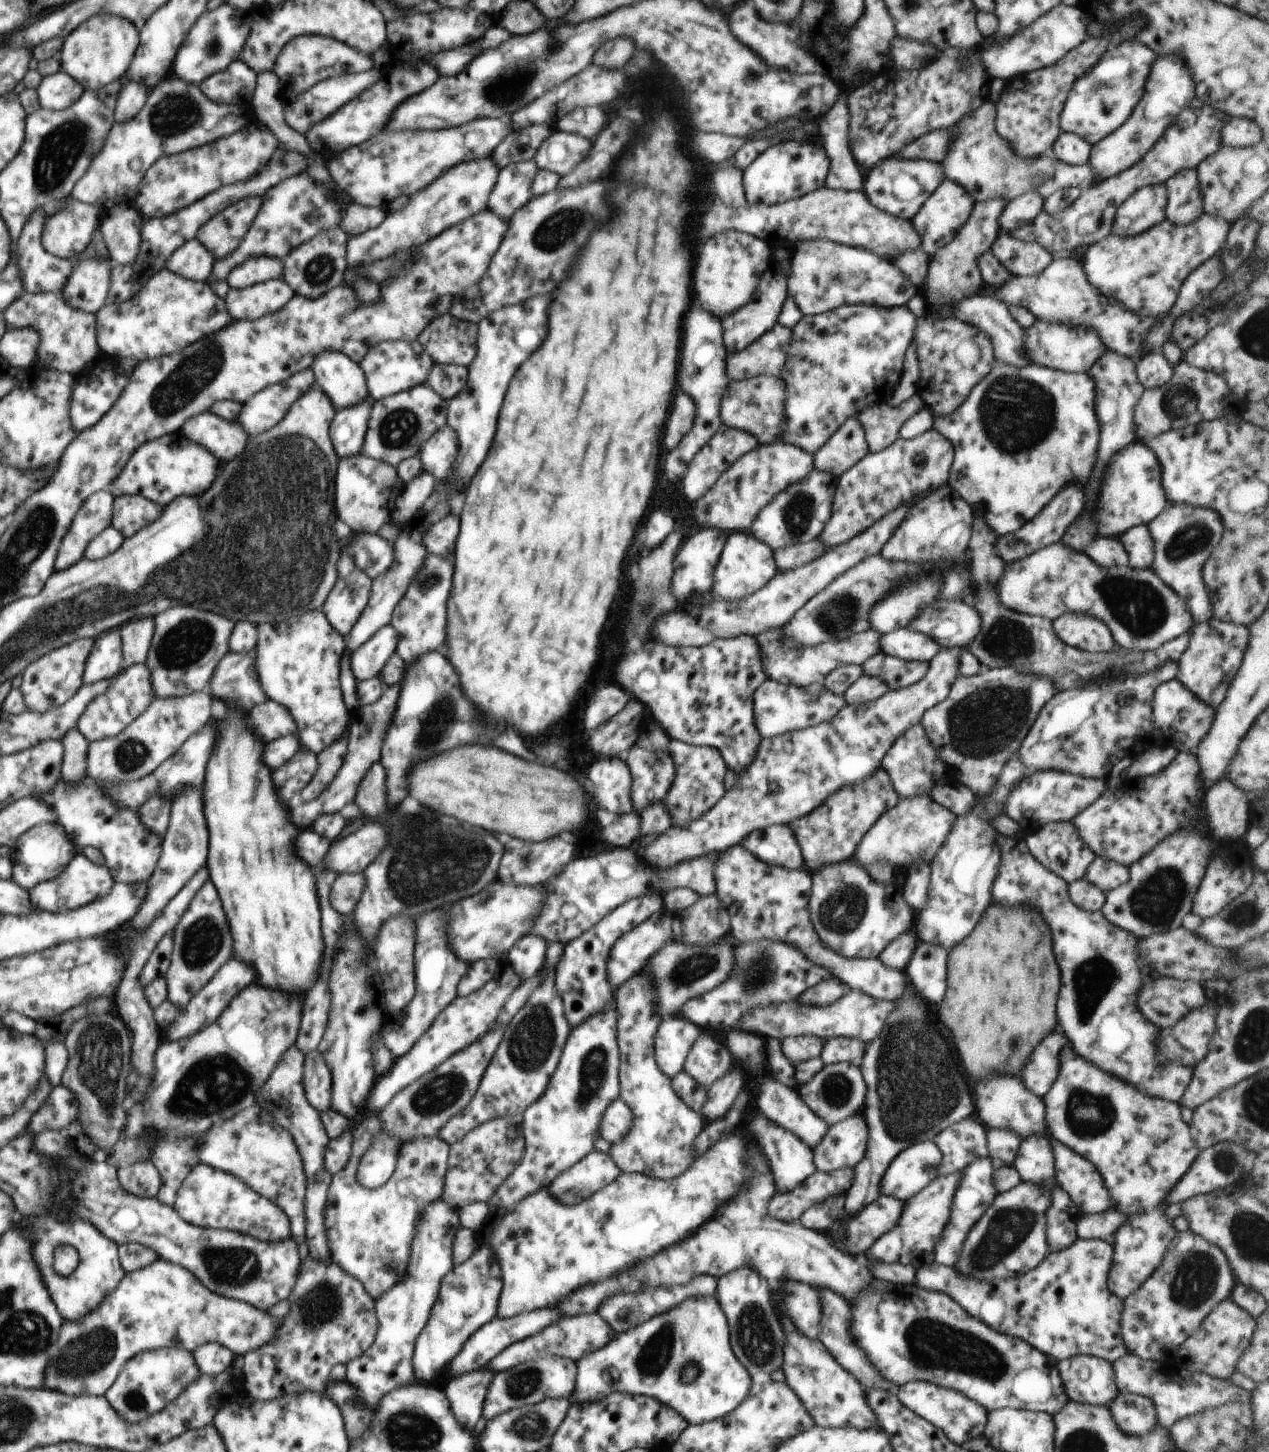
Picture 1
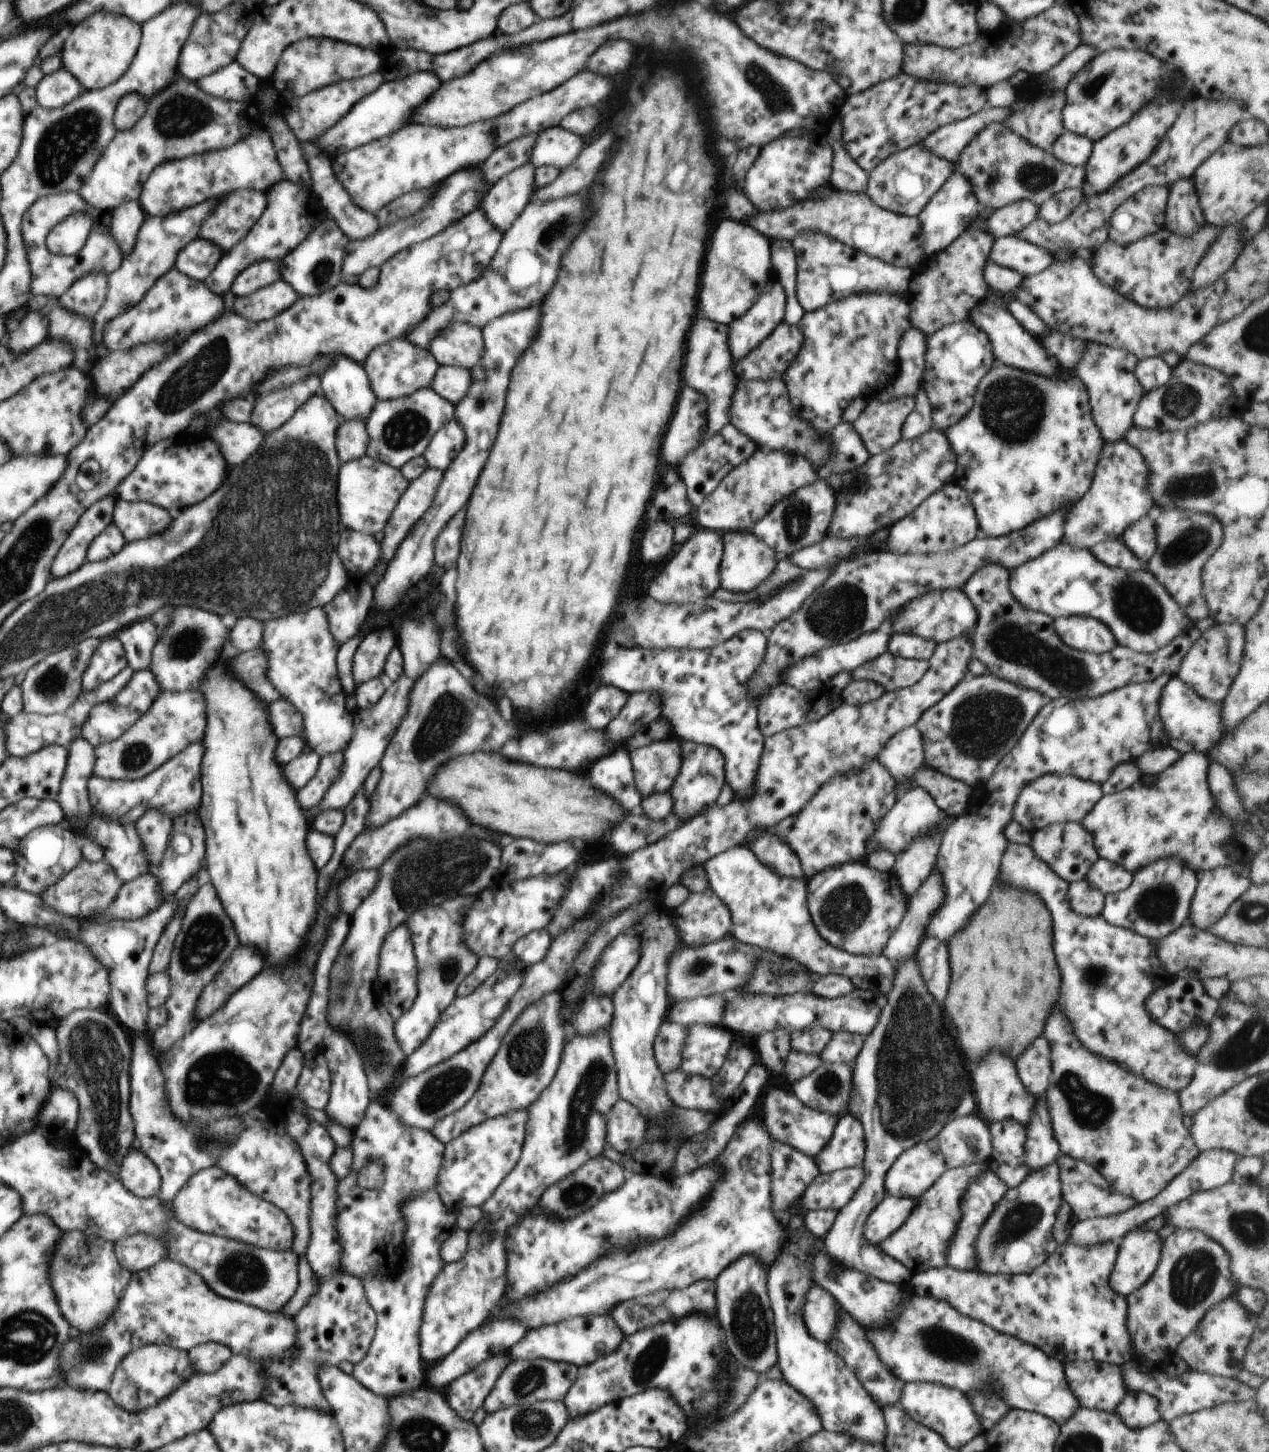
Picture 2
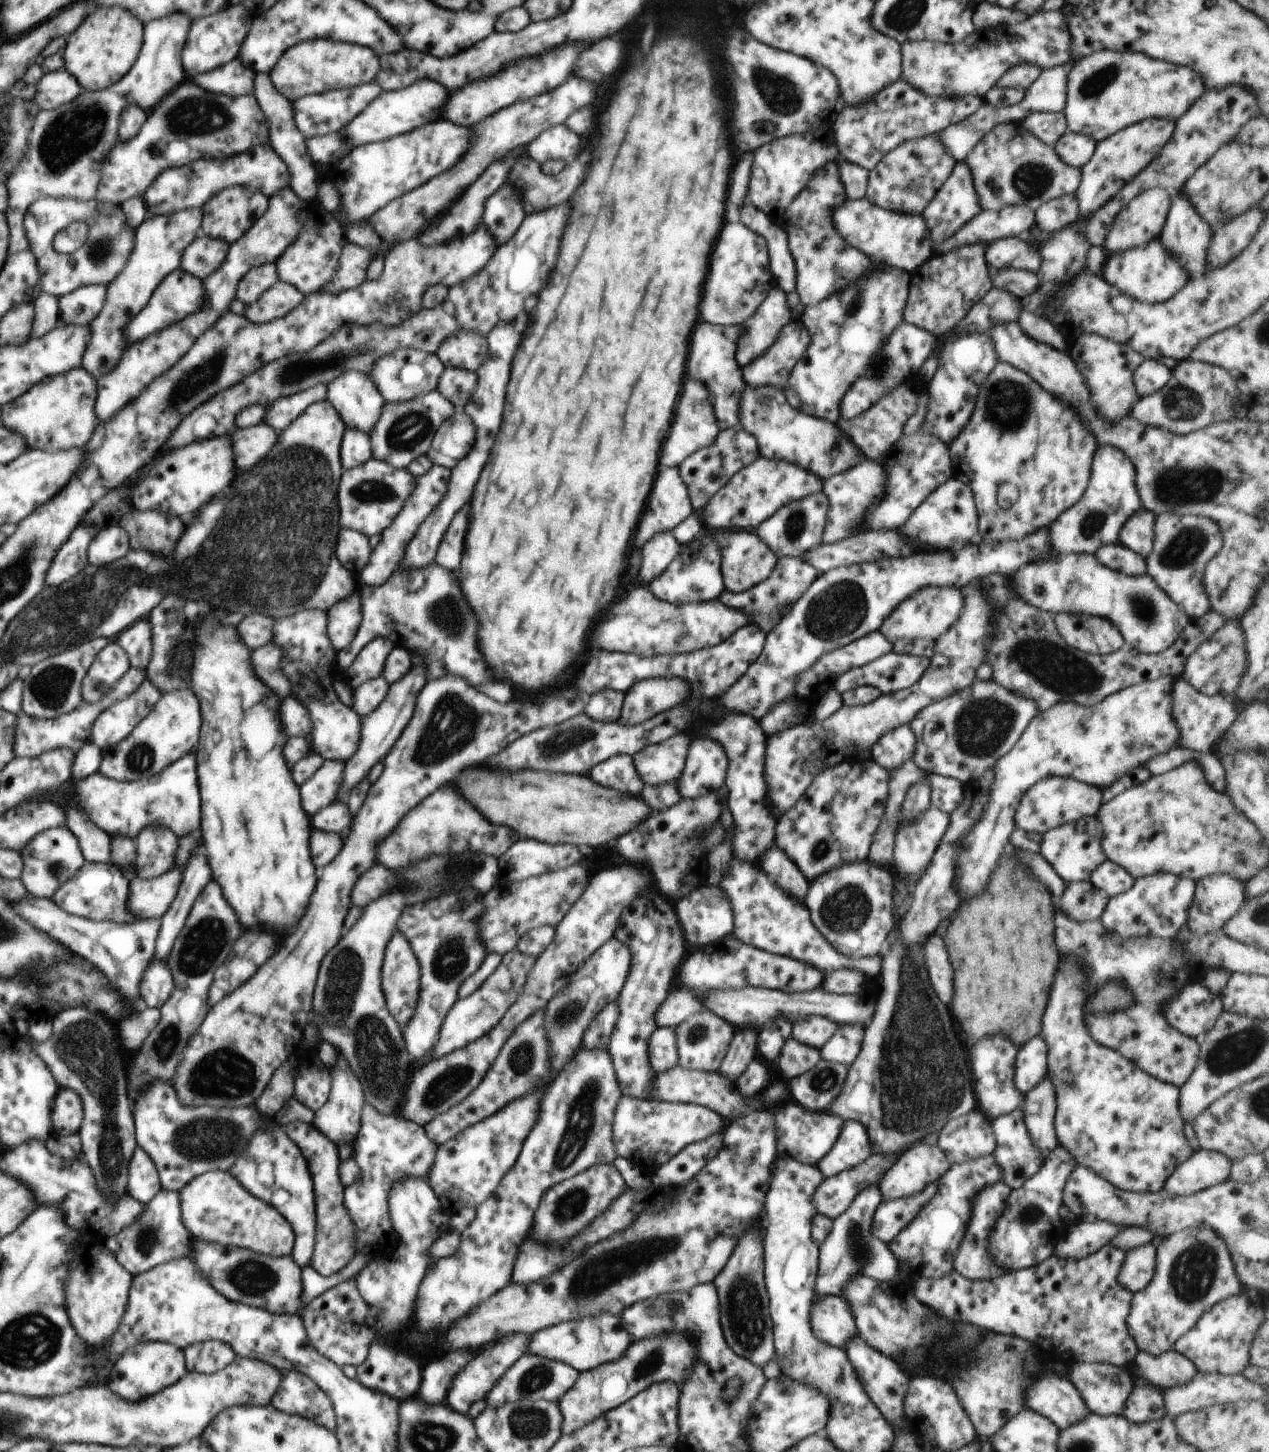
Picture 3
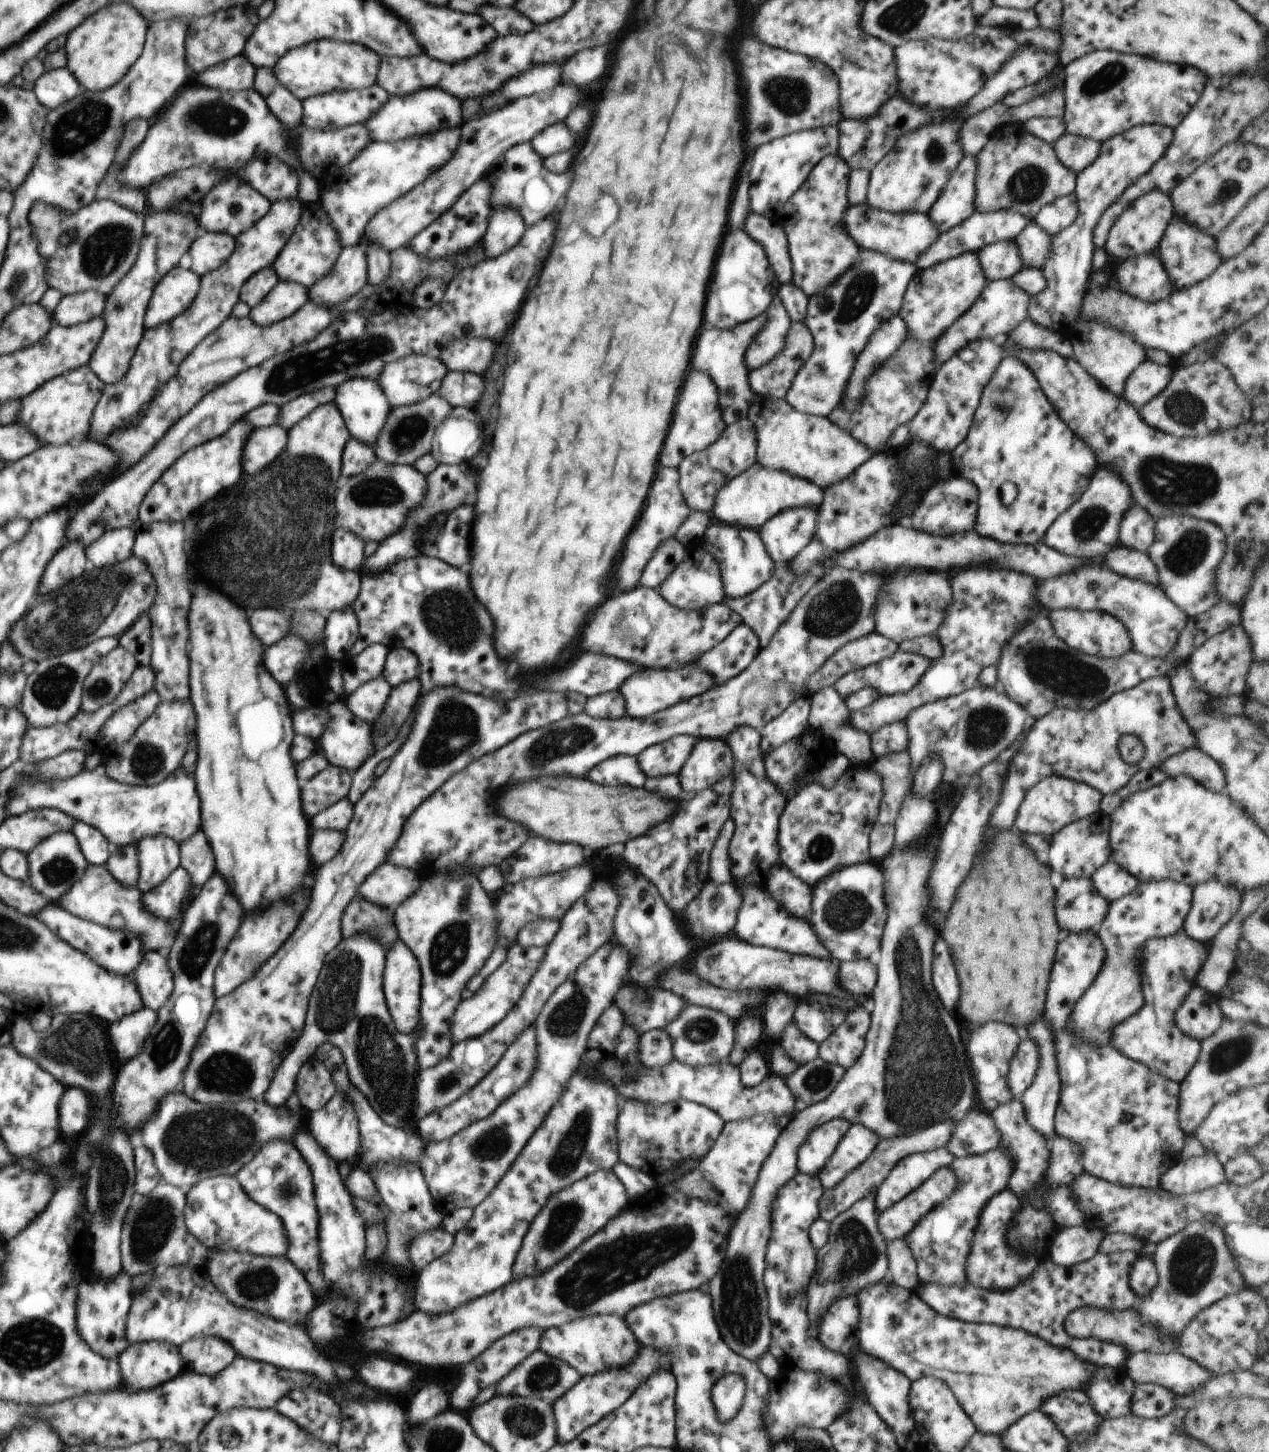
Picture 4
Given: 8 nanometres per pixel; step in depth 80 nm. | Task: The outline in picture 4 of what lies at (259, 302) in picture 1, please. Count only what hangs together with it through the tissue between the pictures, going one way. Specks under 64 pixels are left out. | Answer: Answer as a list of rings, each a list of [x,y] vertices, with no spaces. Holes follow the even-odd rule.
[[[279,281],[266,297],[250,310],[250,318],[258,326],[271,326],[298,312],[308,301],[307,290],[302,284]]]

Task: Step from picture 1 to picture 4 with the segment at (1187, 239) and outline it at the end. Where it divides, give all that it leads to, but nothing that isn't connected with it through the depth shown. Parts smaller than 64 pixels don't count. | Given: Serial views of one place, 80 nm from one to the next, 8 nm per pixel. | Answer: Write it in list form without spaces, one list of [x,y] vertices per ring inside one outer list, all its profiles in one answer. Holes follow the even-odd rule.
[[[1142,255],[1126,259],[1116,270],[1120,288],[1147,303],[1161,301],[1172,294],[1172,284],[1159,256]]]

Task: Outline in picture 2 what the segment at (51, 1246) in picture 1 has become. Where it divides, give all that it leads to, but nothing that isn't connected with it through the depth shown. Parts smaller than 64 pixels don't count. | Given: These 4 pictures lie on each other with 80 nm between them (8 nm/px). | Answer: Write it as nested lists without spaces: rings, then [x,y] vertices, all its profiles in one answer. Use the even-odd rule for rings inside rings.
[[[80,1230],[64,1231],[58,1240],[57,1250],[54,1250],[53,1261],[50,1262],[52,1269],[49,1270],[49,1274],[53,1276],[54,1290],[58,1290],[58,1304],[60,1304],[62,1316],[78,1332],[86,1334],[86,1332],[102,1328],[108,1322],[110,1314],[116,1310],[118,1300],[122,1298],[126,1284],[130,1282],[131,1274],[121,1266],[114,1248],[115,1244],[111,1241],[88,1236],[86,1232],[80,1232]]]

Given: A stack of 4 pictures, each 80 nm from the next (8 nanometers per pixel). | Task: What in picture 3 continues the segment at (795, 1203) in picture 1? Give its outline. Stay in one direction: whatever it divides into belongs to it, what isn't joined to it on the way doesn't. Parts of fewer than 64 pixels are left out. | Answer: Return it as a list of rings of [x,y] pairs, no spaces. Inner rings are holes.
[[[872,1153],[862,1164],[835,1176],[823,1178],[812,1196],[817,1213],[832,1219],[843,1214],[864,1188],[880,1183],[882,1176],[899,1156],[899,1154],[886,1156],[886,1154]]]

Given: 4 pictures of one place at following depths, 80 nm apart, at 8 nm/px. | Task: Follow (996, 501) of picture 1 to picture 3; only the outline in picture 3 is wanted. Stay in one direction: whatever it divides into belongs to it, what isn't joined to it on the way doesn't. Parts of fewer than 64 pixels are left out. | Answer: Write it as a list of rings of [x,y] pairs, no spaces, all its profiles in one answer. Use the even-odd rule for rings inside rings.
[[[999,361],[978,392],[968,424],[950,442],[949,448],[954,468],[953,479],[961,480],[972,490],[980,538],[1001,542],[1022,540],[1024,536],[1051,525],[1066,510],[1078,504],[1088,488],[1092,458],[1098,446],[1094,436],[1082,428],[1074,410],[1058,402],[1050,392],[1042,390],[1042,386],[1036,384],[1026,372],[1008,362]],[[1005,483],[1016,485],[1019,492],[1018,499],[1008,510],[1001,508],[997,502],[999,486]]]

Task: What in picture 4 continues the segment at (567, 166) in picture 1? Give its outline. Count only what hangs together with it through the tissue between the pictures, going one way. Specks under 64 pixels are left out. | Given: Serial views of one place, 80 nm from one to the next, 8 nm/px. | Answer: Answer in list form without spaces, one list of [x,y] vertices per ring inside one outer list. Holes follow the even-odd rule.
[[[555,123],[542,130],[531,142],[532,150],[544,160],[550,156],[566,152],[574,146],[574,134],[570,132],[565,123]]]

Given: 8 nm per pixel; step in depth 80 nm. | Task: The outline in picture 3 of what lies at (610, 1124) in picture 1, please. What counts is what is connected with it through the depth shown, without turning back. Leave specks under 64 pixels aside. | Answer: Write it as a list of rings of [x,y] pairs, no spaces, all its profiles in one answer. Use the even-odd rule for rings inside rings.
[[[623,1096],[612,1120],[612,1142],[616,1154],[630,1163],[656,1162],[661,1167],[693,1142],[723,1131],[725,1123],[716,1112],[698,1104],[670,1103],[667,1101],[638,1100]]]

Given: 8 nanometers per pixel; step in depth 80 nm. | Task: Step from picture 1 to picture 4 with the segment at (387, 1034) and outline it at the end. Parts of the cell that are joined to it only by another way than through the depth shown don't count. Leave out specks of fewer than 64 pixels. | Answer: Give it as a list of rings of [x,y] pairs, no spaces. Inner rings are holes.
[[[446,872],[432,874],[426,878],[420,886],[420,890],[402,902],[402,906],[396,908],[394,912],[394,924],[398,937],[419,960],[421,972],[421,1004],[420,1023],[413,1032],[418,1034],[414,1038],[414,1054],[416,1055],[417,1066],[421,1070],[436,1066],[442,1062],[450,1053],[450,1018],[454,1016],[454,1010],[462,1002],[462,990],[466,984],[482,969],[486,960],[496,948],[498,940],[498,916],[494,910],[492,897],[489,896],[476,876],[472,874],[458,874],[458,876],[446,876]]]

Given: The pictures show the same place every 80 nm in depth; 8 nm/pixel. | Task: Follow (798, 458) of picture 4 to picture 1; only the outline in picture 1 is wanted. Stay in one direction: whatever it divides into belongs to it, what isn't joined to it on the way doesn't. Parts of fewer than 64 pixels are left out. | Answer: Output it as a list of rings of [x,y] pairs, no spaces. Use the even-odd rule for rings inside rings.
[[[756,376],[730,382],[720,402],[720,418],[725,426],[756,436],[761,444],[781,443],[784,416],[785,383],[780,377]]]

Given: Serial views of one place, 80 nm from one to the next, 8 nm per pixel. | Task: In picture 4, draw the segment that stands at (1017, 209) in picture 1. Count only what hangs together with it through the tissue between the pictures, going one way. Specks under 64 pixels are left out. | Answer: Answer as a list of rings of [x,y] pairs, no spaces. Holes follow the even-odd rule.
[[[998,210],[994,212],[976,211],[964,222],[957,224],[946,232],[940,233],[939,237],[930,245],[930,248],[920,255],[915,264],[919,271],[923,271],[932,268],[938,262],[953,259],[961,254],[967,252],[977,253],[985,246],[1006,240],[1014,240],[1015,236],[1018,236],[1028,223],[1030,223],[1030,220],[1024,214],[1018,214],[1014,210]]]

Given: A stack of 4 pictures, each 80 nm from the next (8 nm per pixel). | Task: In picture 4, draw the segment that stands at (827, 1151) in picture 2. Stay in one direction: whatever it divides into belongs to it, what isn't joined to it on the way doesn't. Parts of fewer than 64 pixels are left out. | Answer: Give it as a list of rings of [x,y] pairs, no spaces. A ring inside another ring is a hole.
[[[853,1124],[842,1140],[838,1142],[836,1150],[819,1171],[818,1177],[823,1189],[834,1188],[848,1172],[863,1164],[879,1144],[879,1138],[862,1124]]]

